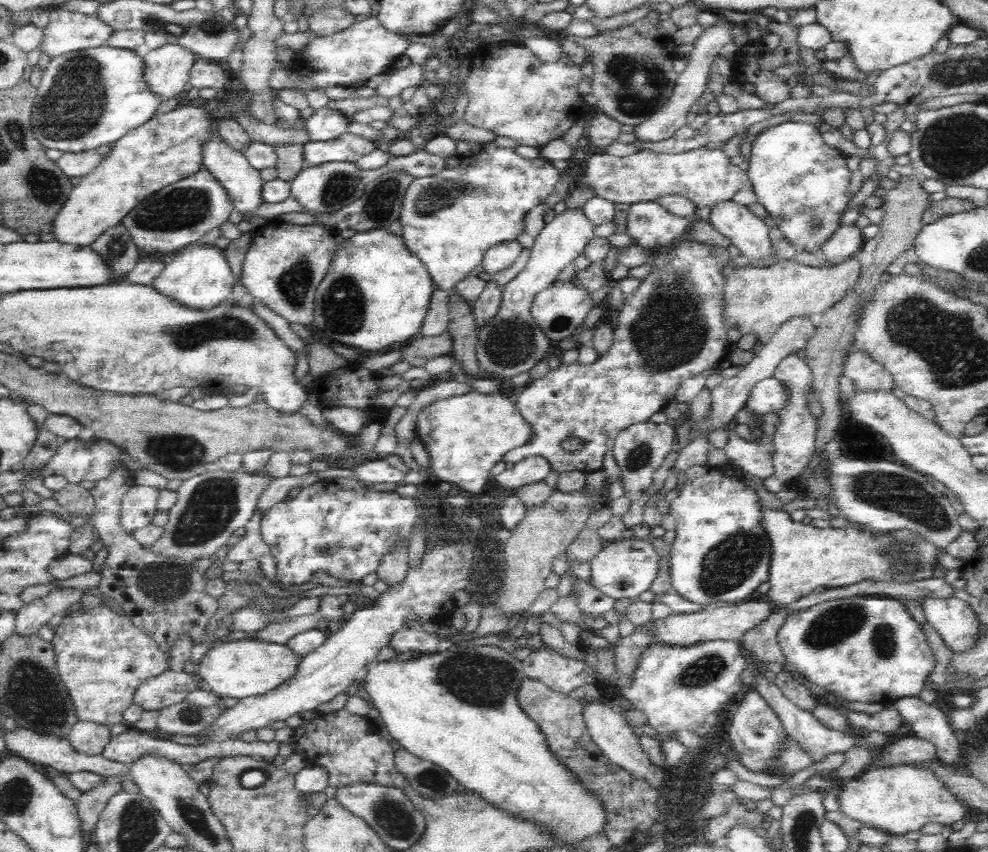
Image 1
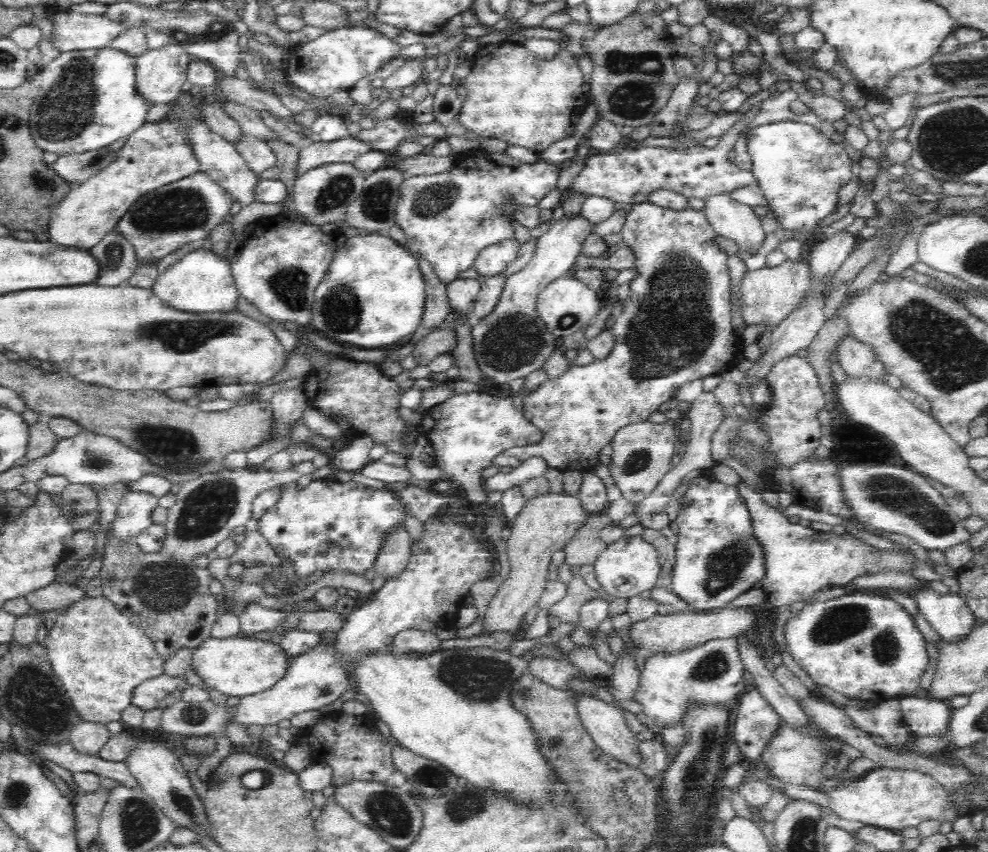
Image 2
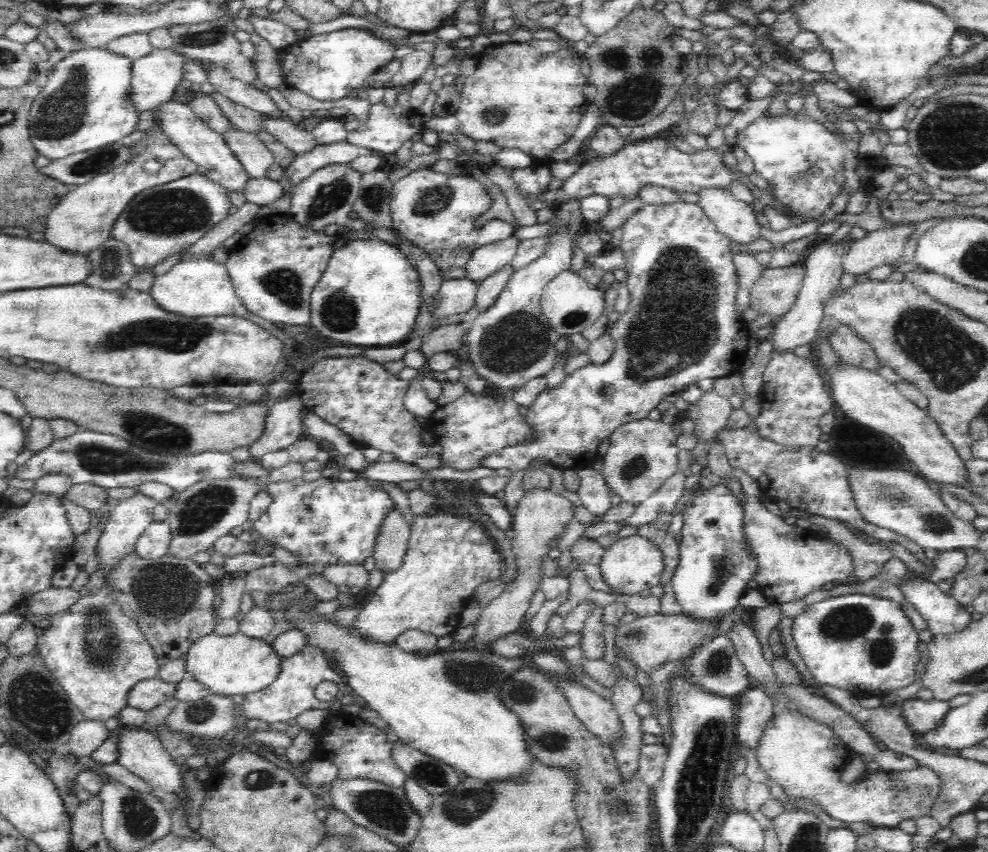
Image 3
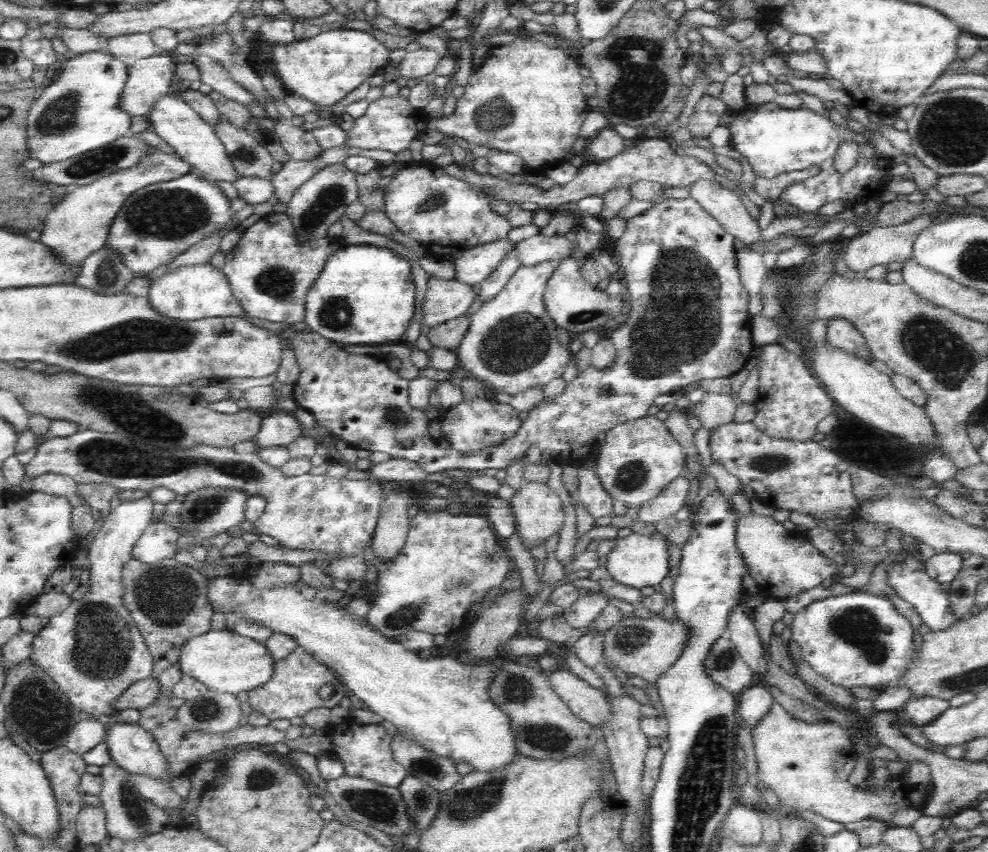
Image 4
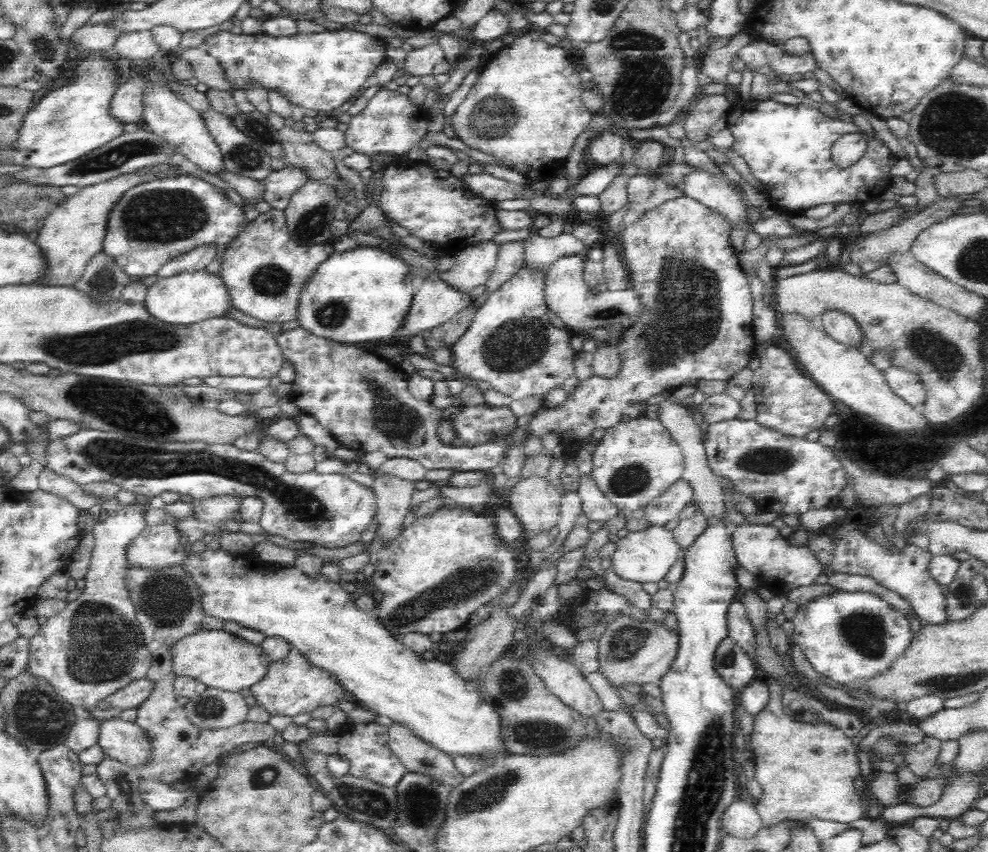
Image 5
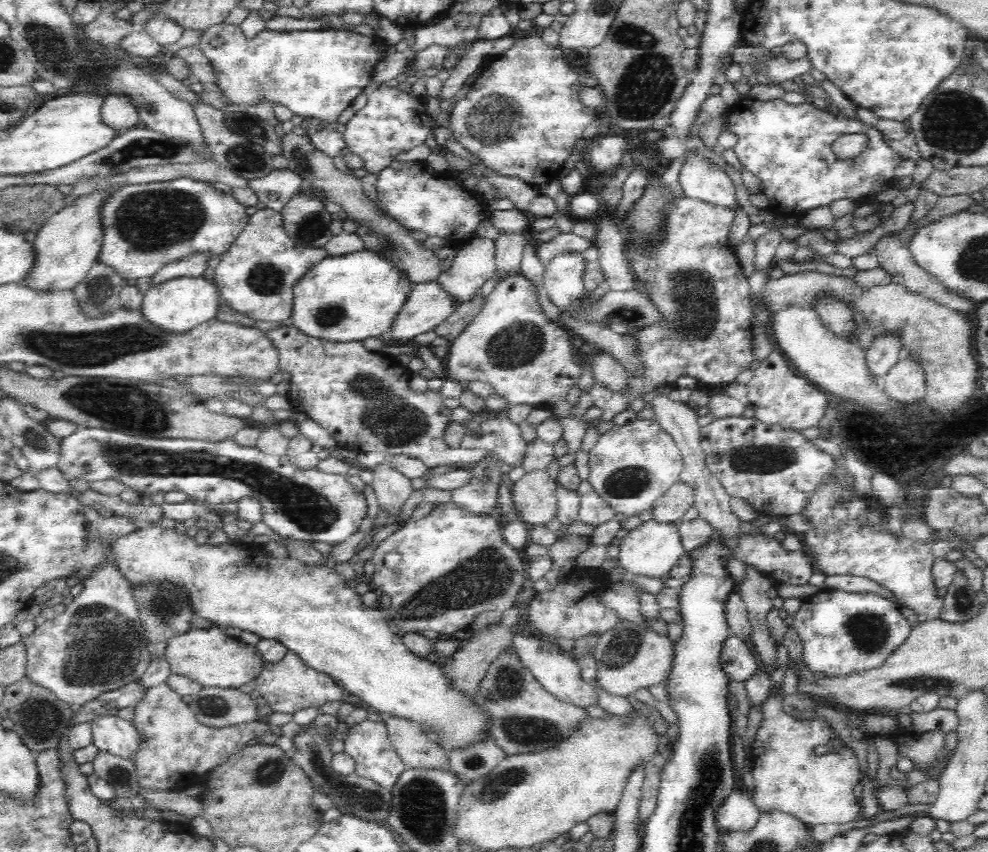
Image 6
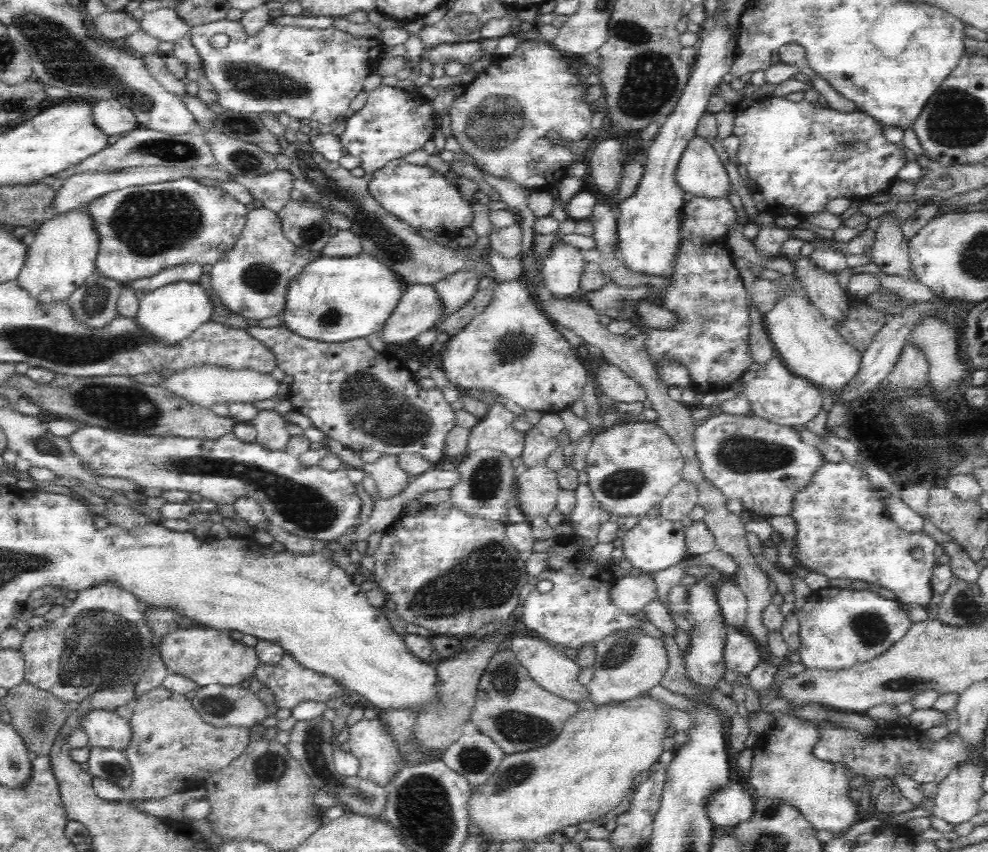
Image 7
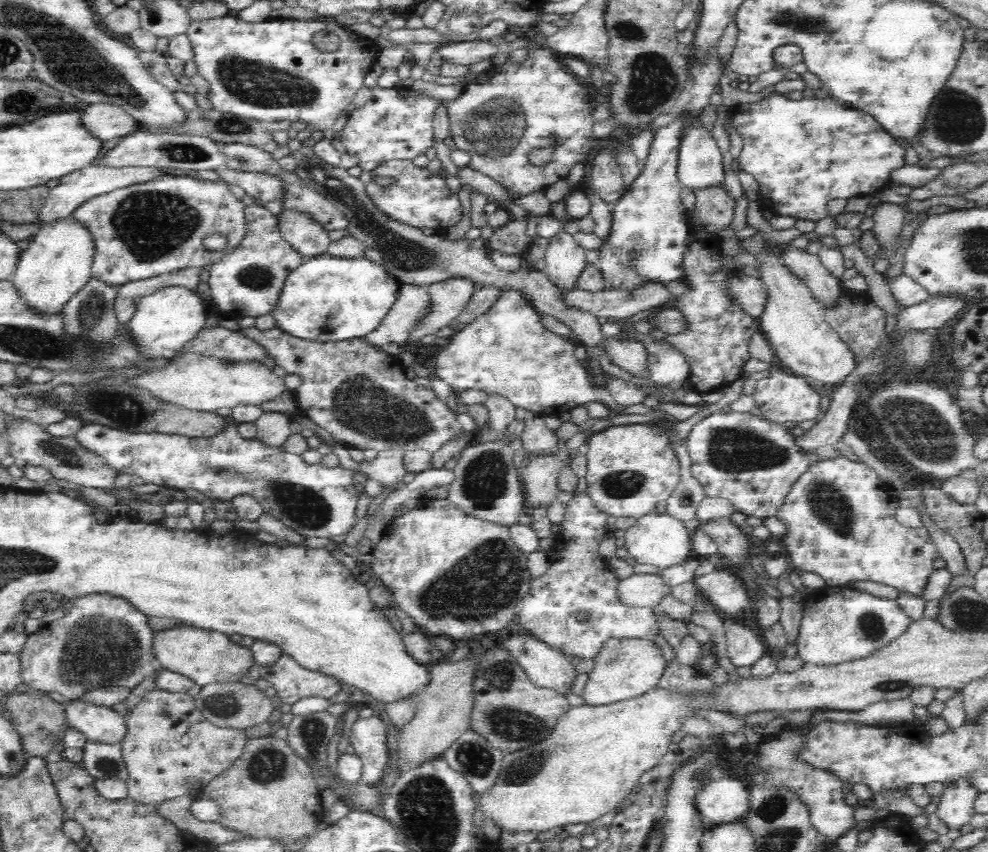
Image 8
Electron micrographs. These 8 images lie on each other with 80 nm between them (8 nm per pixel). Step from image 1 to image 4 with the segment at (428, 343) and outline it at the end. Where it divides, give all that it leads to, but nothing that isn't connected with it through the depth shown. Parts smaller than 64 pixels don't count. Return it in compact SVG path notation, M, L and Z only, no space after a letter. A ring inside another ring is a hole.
M461 316L444 324L433 327L427 334L431 347L428 353L436 349L449 350L455 352L460 346L464 335L469 328L470 319Z

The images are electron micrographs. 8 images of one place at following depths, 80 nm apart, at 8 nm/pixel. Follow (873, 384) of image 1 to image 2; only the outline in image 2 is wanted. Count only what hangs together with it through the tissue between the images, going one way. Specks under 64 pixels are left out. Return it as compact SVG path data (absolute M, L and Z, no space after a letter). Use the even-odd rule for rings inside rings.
M851 334L838 345L837 360L849 378L869 378L882 383L888 382L888 372L874 356L872 347L859 343Z

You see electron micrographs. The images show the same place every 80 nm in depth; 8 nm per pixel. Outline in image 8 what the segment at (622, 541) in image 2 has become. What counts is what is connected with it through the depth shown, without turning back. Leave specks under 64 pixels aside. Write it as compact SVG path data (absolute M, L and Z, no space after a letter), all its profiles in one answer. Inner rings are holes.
M650 513L637 519L634 526L625 531L624 547L630 557L638 564L650 564L660 570L665 570L686 562L694 557L690 552L690 531L684 527L680 520L670 517L668 513Z

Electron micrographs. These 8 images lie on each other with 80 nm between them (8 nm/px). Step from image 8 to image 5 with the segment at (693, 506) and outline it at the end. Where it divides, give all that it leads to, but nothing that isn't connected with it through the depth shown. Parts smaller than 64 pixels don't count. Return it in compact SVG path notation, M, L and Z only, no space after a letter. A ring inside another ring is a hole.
M676 480L672 487L666 488L658 498L643 508L644 519L652 526L672 525L678 514L691 504L693 488L684 480Z

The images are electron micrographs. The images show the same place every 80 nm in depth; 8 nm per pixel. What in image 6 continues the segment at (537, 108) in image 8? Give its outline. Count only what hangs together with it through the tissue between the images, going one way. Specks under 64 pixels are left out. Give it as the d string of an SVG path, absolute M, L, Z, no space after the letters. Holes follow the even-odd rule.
M540 32L513 38L512 46L476 76L466 98L453 106L449 128L455 141L501 176L515 177L536 186L556 182L586 128L602 116L600 112L582 106L580 94L583 88L578 76L564 60L561 49L546 44Z

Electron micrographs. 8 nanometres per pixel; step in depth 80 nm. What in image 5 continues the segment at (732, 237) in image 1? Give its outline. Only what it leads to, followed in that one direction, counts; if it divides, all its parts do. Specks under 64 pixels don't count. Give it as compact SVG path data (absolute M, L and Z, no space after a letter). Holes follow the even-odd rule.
M700 170L692 172L692 176L686 176L686 180L680 185L690 198L706 205L710 211L722 215L731 230L746 230L744 250L752 250L761 244L761 237L756 234L754 224L751 224L748 218L747 207L724 180Z

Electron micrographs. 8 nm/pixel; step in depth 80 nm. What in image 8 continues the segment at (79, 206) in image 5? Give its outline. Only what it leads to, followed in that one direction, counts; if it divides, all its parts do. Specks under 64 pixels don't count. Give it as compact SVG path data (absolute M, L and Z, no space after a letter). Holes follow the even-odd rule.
M73 215L41 225L34 240L22 251L11 281L32 310L54 314L60 312L68 299L91 277L96 243L84 222L76 220Z

